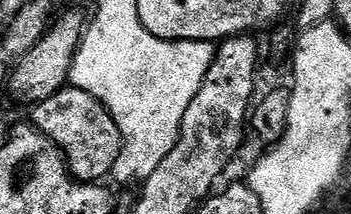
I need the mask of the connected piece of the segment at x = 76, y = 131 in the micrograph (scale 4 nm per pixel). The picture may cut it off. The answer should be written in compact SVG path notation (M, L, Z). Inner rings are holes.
M73 87L61 89L56 95L37 102L33 106L34 128L52 139L65 157L71 177L83 183L98 183L111 176L116 159L122 150L120 127L112 119L112 115L88 91L80 91Z

